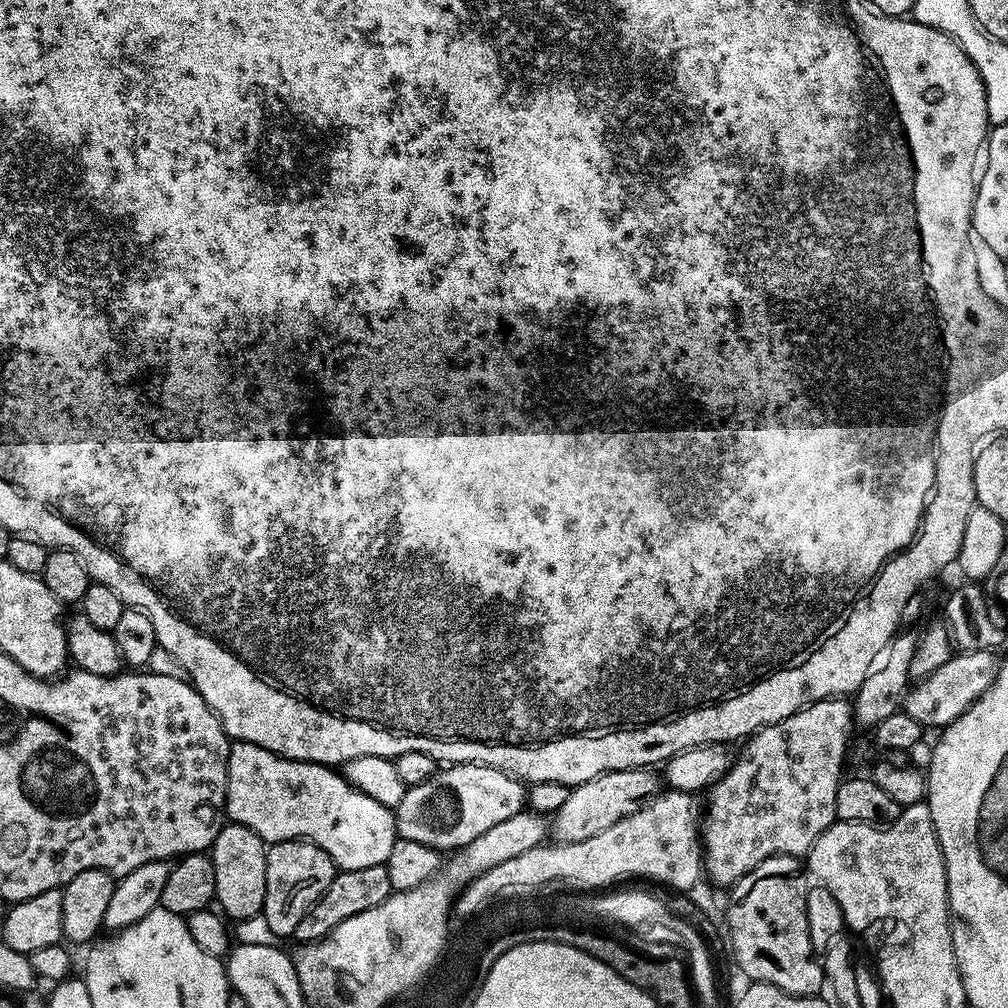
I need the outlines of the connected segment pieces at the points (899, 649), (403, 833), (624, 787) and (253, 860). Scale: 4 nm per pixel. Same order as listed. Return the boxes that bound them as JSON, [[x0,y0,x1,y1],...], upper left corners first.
[[854,632,997,730],[394,764,526,850],[554,767,662,844],[210,822,266,922]]

